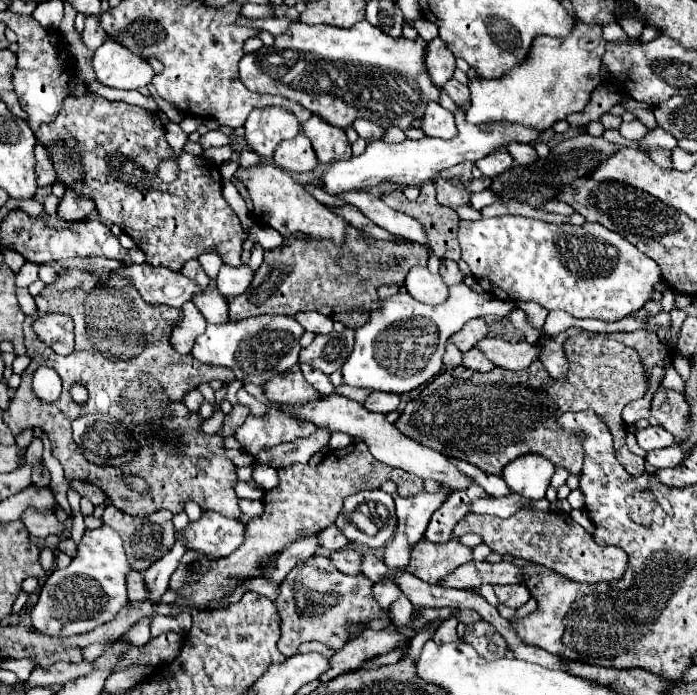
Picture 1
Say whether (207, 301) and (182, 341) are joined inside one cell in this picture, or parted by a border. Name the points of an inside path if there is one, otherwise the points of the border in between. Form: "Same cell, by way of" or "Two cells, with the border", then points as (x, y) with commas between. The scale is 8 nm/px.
Two cells, with the border (190, 302), (193, 302), (194, 306), (201, 312), (201, 315), (205, 318), (206, 324)

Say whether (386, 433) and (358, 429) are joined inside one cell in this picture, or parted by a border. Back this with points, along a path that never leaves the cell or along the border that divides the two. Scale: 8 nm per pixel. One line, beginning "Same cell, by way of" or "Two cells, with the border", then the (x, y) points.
Same cell, by way of (372, 426)

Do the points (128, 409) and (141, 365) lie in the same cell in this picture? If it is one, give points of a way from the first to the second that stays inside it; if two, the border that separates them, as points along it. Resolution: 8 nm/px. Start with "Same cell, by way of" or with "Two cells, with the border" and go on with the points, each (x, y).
Same cell, by way of (133, 387)

